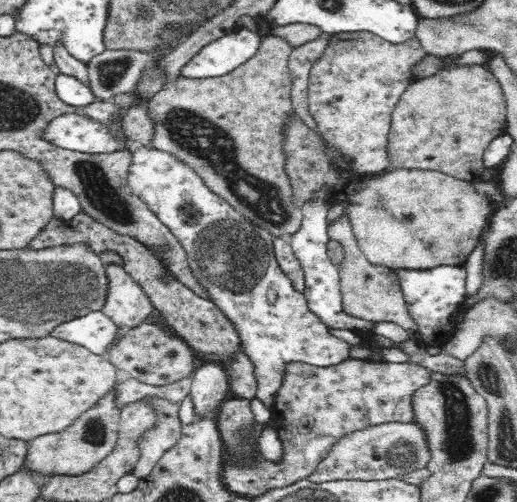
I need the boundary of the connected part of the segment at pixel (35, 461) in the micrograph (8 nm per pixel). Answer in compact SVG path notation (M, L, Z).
M112 388L93 408L86 410L66 430L37 436L30 440L23 468L38 477L81 476L94 470L98 462L102 462L108 454L112 454L118 440L121 411L115 405L115 396L115 388Z

